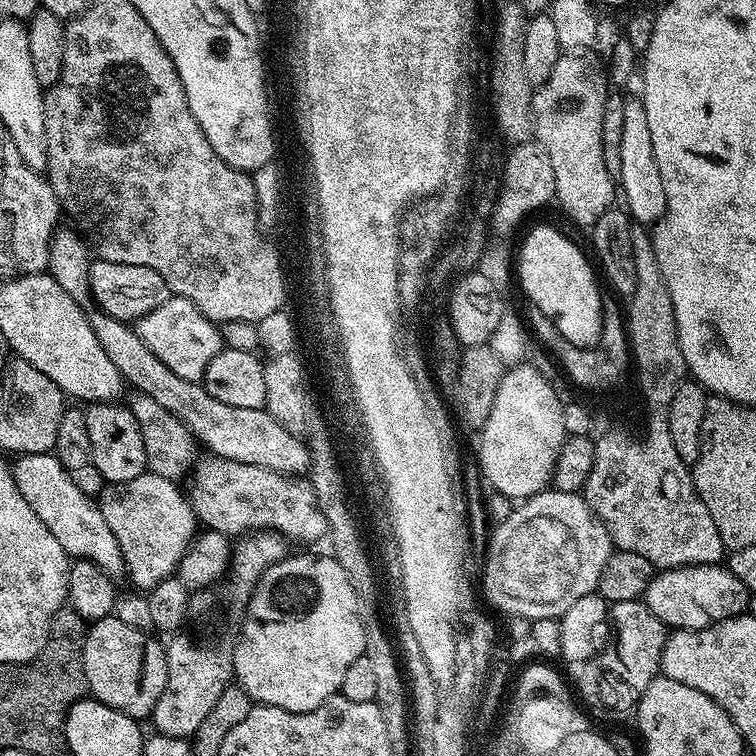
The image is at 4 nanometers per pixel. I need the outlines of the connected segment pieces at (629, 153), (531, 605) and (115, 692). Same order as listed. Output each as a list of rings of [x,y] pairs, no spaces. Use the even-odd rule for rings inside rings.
[[[625,99],[622,121],[622,170],[618,177],[626,211],[640,226],[652,226],[664,217],[666,210],[666,186],[662,186],[662,170],[658,170],[658,158],[654,158],[654,141],[650,139],[650,125],[646,118],[643,99]]]
[[[545,490],[539,492],[536,496],[529,496],[527,500],[517,503],[513,507],[512,513],[504,522],[496,524],[492,529],[492,541],[488,544],[488,553],[484,556],[484,594],[482,596],[488,600],[492,600],[492,604],[500,612],[509,612],[509,617],[524,616],[530,621],[538,618],[559,618],[570,606],[574,606],[574,602],[578,602],[578,598],[586,598],[593,595],[600,587],[600,579],[602,578],[602,566],[606,566],[606,562],[611,558],[614,545],[612,536],[608,532],[607,526],[601,522],[594,510],[584,501],[580,492],[564,493],[557,490]]]
[[[113,614],[93,621],[84,638],[83,670],[88,692],[106,706],[138,721],[151,717],[162,690],[166,690],[168,677],[167,651],[150,637],[148,632],[127,625]]]

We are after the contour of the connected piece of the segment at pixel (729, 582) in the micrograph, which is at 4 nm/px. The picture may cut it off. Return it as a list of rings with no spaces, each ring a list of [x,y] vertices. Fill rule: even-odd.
[[[723,563],[691,564],[657,571],[642,599],[669,629],[702,630],[726,618],[745,615],[749,611],[750,593]]]

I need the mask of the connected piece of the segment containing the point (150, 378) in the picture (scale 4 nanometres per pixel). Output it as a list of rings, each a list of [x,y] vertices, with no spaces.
[[[99,310],[89,311],[88,321],[94,330],[94,334],[98,334],[98,342],[102,342],[102,350],[106,350],[106,354],[110,357],[110,362],[114,362],[114,366],[118,366],[118,370],[123,374],[125,381],[135,391],[154,398],[154,402],[158,402],[158,406],[166,406],[166,410],[170,410],[172,414],[183,421],[184,425],[191,430],[193,436],[203,447],[204,445],[207,446],[206,450],[211,455],[242,462],[242,464],[264,467],[272,471],[280,471],[281,473],[295,475],[307,473],[311,467],[311,456],[307,443],[301,437],[300,439],[296,438],[296,434],[281,424],[276,417],[269,414],[267,409],[229,406],[216,398],[211,398],[203,383],[179,378],[178,374],[174,374],[174,370],[168,369],[150,351],[150,346],[146,346],[146,342],[142,342],[142,338],[138,338],[135,327],[131,323],[113,316],[107,316],[106,313]]]

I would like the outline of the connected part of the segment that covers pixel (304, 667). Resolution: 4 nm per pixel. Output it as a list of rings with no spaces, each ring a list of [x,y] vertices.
[[[289,554],[262,574],[248,608],[234,650],[234,680],[252,702],[278,706],[291,712],[309,712],[339,693],[346,666],[364,655],[362,621],[358,618],[357,599],[346,570],[331,554],[295,556]]]

